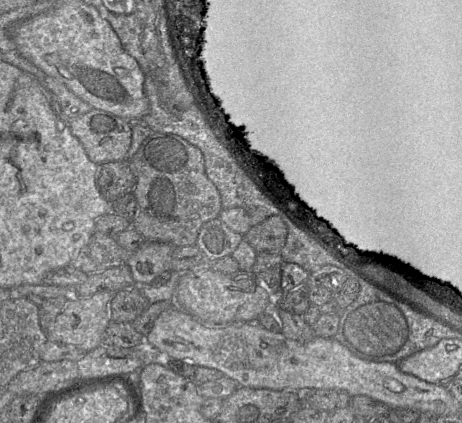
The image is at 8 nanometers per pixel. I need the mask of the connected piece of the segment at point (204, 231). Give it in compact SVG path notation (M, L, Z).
M216 218L202 226L195 245L209 262L215 262L232 256L242 240L242 235L233 232Z

